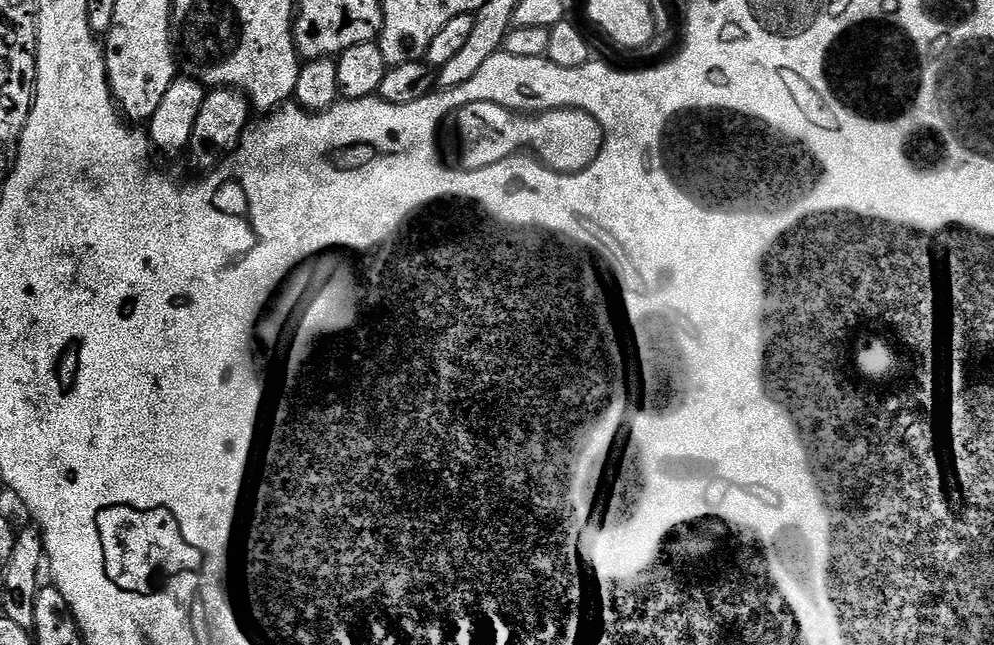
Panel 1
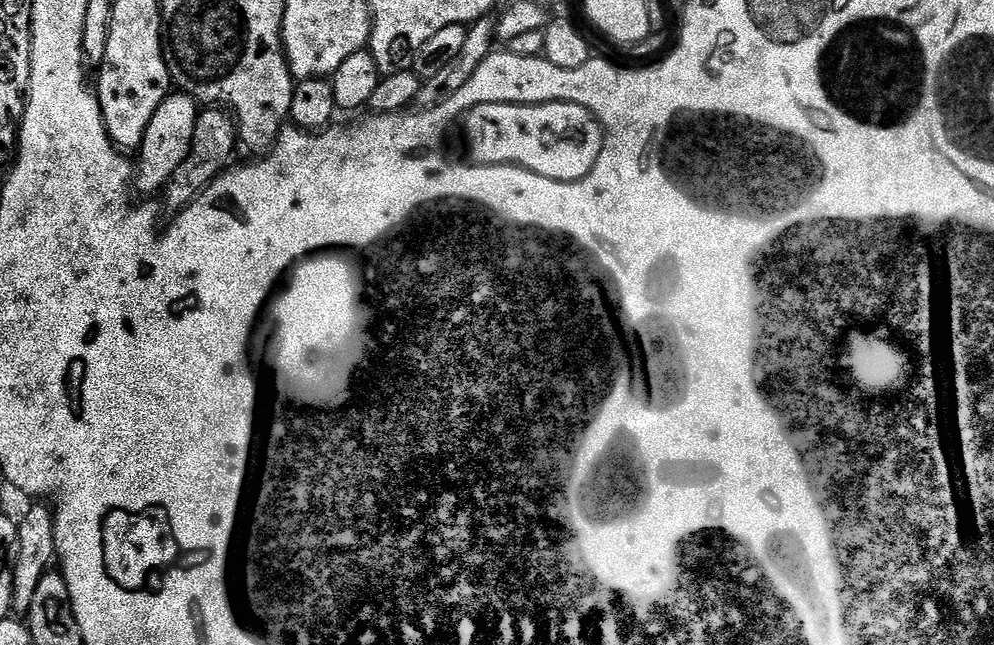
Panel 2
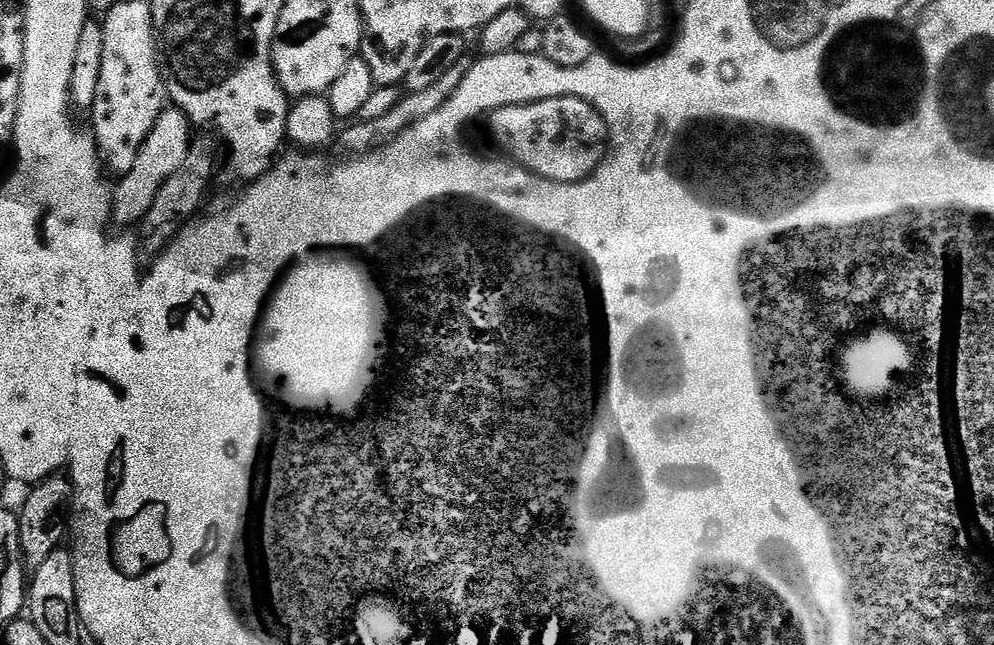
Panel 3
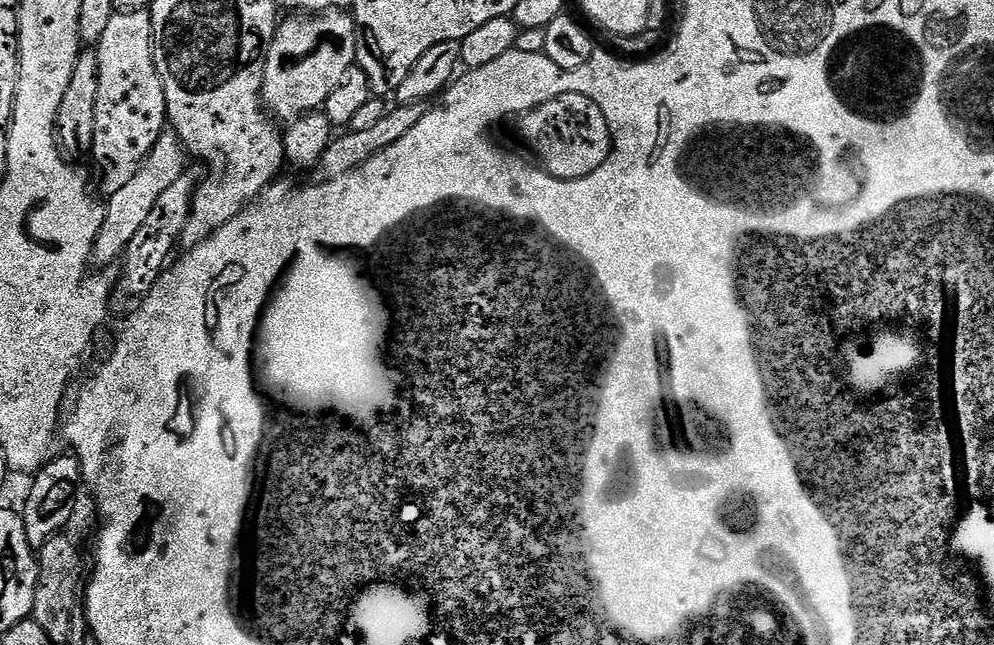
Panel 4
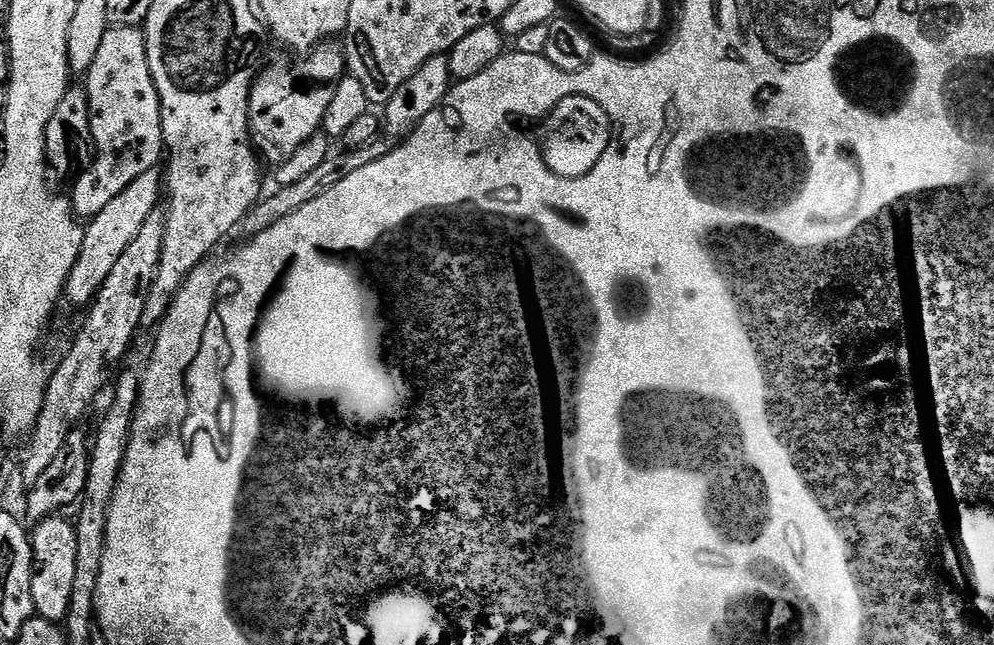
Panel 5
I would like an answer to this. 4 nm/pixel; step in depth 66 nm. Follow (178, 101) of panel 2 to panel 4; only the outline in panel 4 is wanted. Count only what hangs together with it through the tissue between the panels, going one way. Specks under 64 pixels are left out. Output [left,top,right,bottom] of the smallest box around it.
[92,130,186,265]

